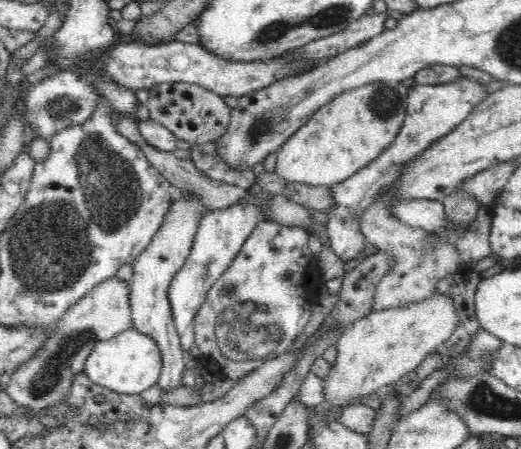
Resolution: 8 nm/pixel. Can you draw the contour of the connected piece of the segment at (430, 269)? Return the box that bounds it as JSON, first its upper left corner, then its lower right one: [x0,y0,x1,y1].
[360,191,464,310]

